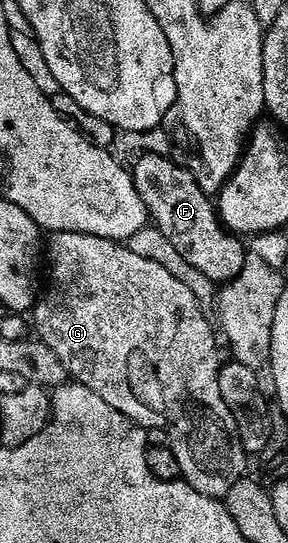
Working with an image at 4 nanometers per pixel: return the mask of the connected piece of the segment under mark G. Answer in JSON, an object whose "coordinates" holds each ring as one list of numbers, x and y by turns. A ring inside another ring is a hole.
{"coordinates":[[55,233,52,234,51,240,53,240,53,282,50,283,49,290,46,293,44,290,43,296,38,300,31,313,32,320,35,322,36,336,47,347,51,347,51,351,55,351,55,355,59,355,59,359,65,364,66,374,74,382,86,385,91,391,95,391,108,405,115,407,115,411,119,411,126,419,135,425,141,426,142,429,146,431,165,429,166,435,169,436,167,444,179,461,182,478,191,487,195,487,195,491,199,491,199,495,207,495,218,499,228,498,229,492,240,481,246,480,248,473,245,472,249,469,251,457,250,454,246,453,243,443,239,439,235,415,228,403,225,402,223,391,221,390,223,360,221,361,221,353,217,350,218,334,215,332,215,329,215,334,213,334,211,327,213,325,205,317,203,311,200,310,200,305,196,301,195,295,191,293,190,288,186,284,175,279,171,272,161,267,159,263,151,262,149,259,141,259,138,255,133,255,126,247,118,248,120,250,117,253,117,257,101,257,103,243,95,235,87,235,86,233]]}

